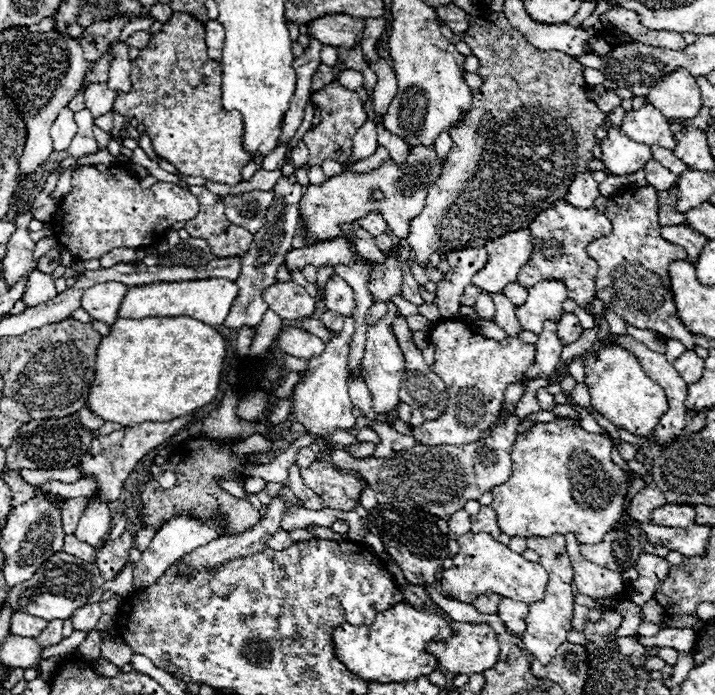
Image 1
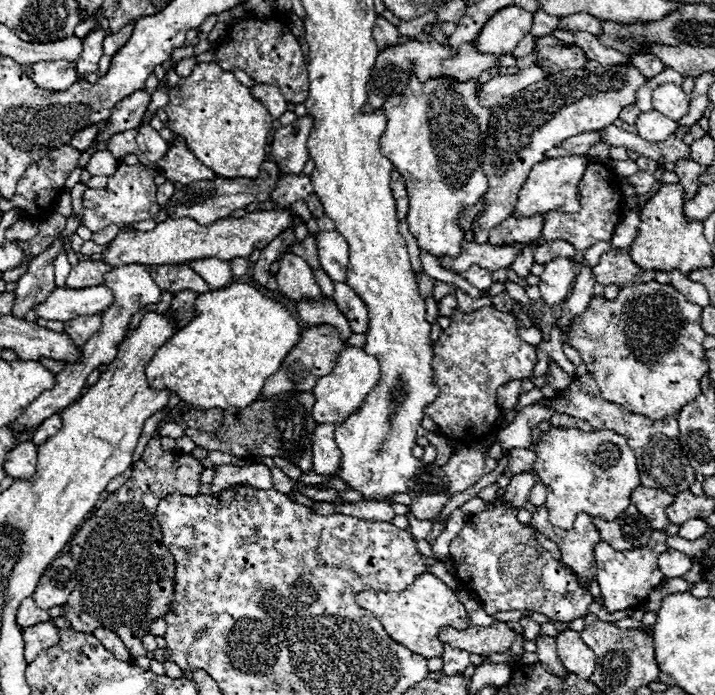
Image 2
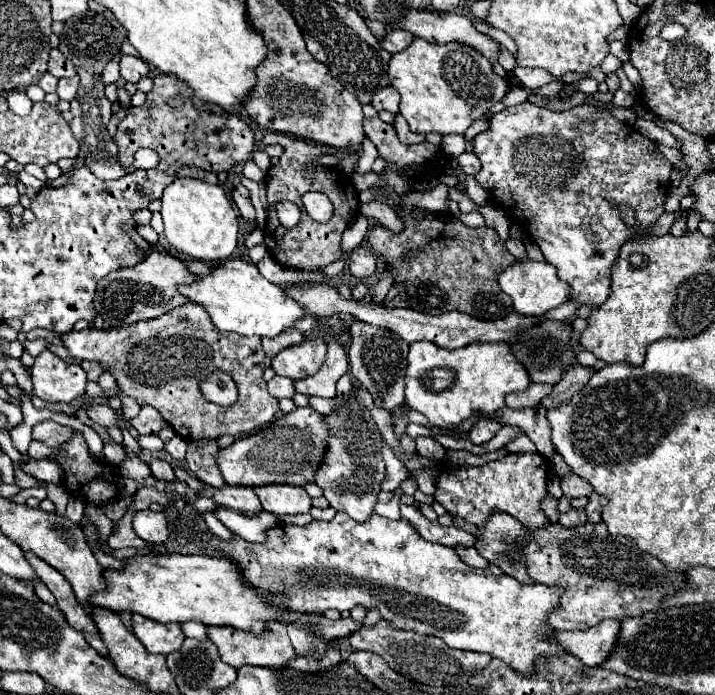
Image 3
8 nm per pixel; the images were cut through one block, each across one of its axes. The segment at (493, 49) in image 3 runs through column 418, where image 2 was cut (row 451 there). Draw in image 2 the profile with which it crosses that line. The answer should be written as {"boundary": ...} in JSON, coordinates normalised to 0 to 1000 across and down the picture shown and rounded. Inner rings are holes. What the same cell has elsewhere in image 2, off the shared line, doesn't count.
{"boundary":[[[36,633],[25,642],[20,642],[6,665],[6,676],[17,688],[42,688],[50,676],[50,656],[53,656],[53,642],[45,633]]]}

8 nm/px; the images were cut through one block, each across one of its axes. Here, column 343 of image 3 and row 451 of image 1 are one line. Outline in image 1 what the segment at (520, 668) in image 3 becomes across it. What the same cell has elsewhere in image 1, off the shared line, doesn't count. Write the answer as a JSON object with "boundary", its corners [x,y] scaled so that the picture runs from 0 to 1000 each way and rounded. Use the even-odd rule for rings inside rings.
{"boundary":[[[778,601],[775,607],[764,607],[764,610],[750,610],[738,624],[727,627],[719,639],[719,647],[716,647],[716,685],[697,702],[688,702],[688,731],[691,737],[697,737],[697,757],[705,768],[710,768],[713,774],[719,771],[727,771],[727,774],[747,774],[747,771],[772,771],[772,768],[803,768],[808,783],[836,783],[842,780],[842,774],[856,763],[856,757],[867,748],[870,742],[870,728],[873,728],[873,717],[876,717],[876,708],[878,708],[878,691],[876,691],[876,679],[856,665],[853,659],[853,650],[856,650],[856,636],[839,624],[825,624],[820,622],[817,616],[811,616],[808,604],[800,604],[800,601]]]}

